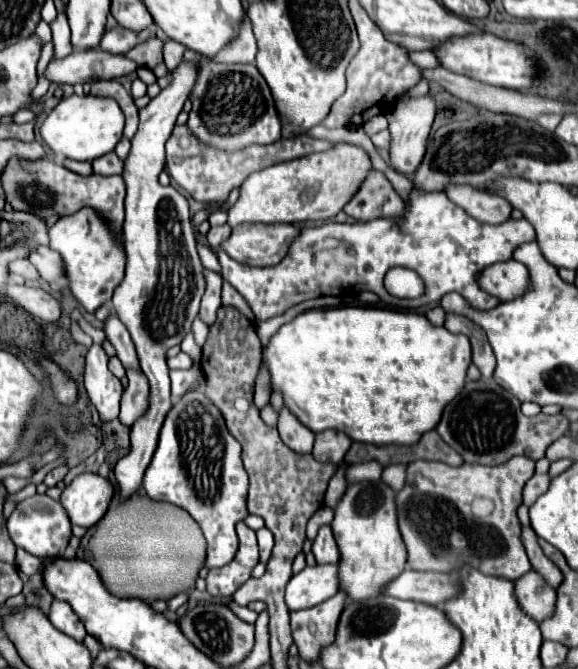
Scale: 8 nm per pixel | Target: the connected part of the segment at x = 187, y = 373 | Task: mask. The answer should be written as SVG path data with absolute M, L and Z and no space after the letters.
M192 366L188 370L170 370L170 380L172 380L172 396L180 398L184 396L188 390L192 390L198 382L200 376L200 368Z

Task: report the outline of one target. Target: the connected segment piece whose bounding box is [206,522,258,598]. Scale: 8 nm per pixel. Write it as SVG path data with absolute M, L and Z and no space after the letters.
M244 522L236 524L236 532L240 546L234 560L222 568L212 568L206 576L206 590L214 598L230 598L250 578L252 568L258 564L256 532L250 530Z

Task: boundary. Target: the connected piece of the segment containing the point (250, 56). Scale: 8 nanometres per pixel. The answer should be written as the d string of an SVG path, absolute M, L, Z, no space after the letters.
M244 16L244 20L240 22L240 32L236 34L236 40L232 40L232 44L224 48L224 52L218 52L210 60L224 62L224 64L232 64L232 62L246 64L246 62L254 62L254 56L256 56L256 40L252 34L252 24Z

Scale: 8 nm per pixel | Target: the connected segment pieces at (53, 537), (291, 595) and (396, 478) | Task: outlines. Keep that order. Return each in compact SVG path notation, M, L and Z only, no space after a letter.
M36 494L32 498L22 500L16 506L16 510L12 512L12 516L8 518L8 532L16 546L20 546L26 552L30 552L38 558L44 558L44 560L64 554L68 540L72 536L70 520L68 520L68 514L64 512L64 506L46 494Z
M316 564L294 574L286 586L286 604L290 610L312 608L338 592L338 566Z
M390 466L384 468L382 472L382 482L396 492L404 486L404 478L406 478L406 466Z

